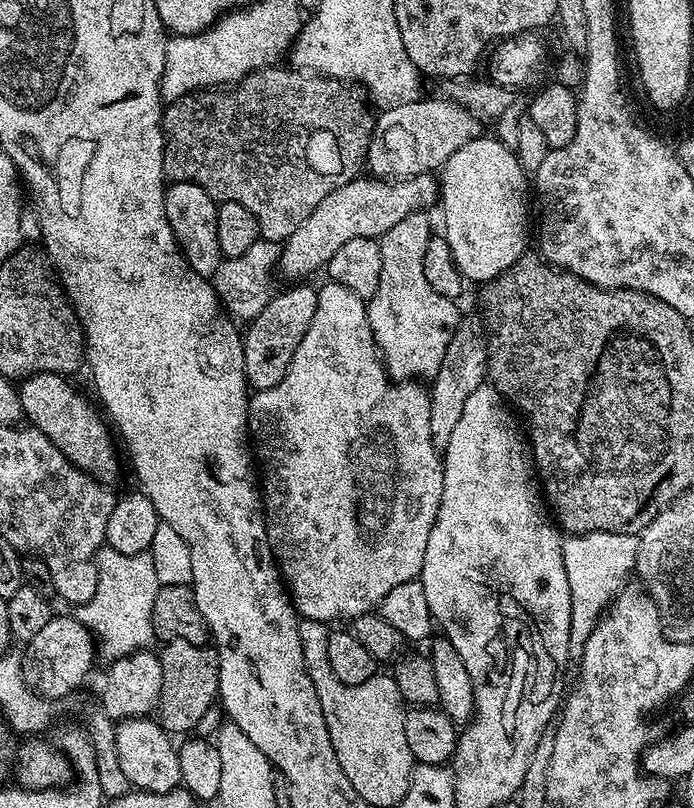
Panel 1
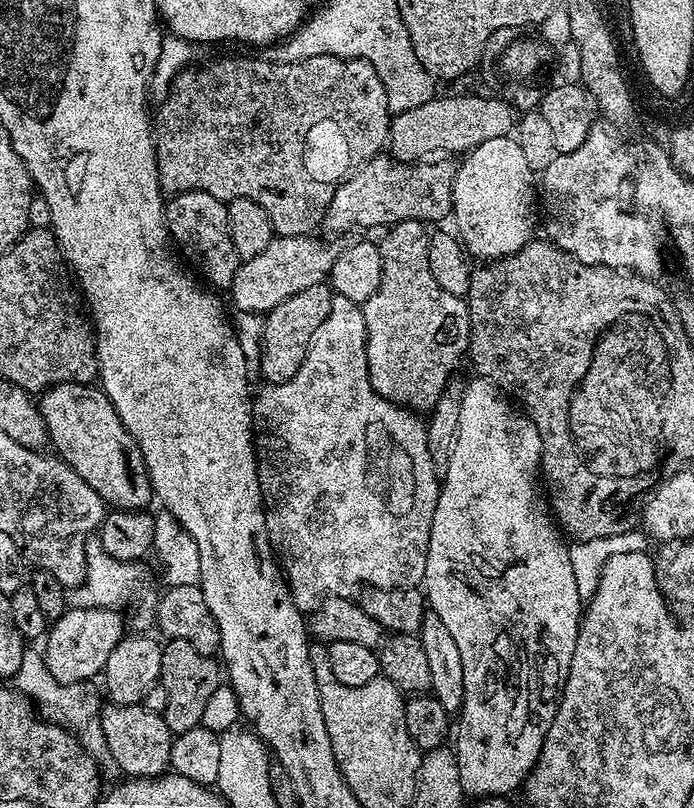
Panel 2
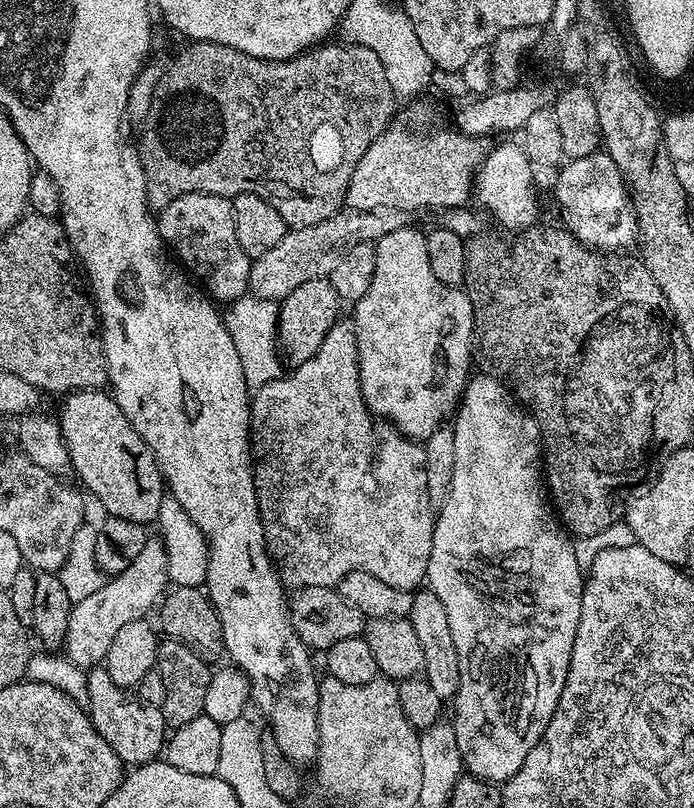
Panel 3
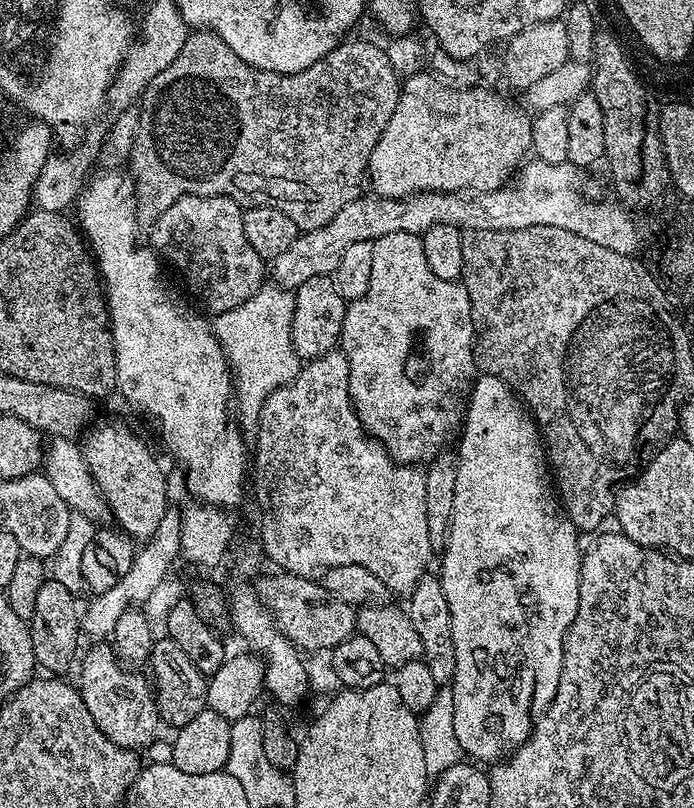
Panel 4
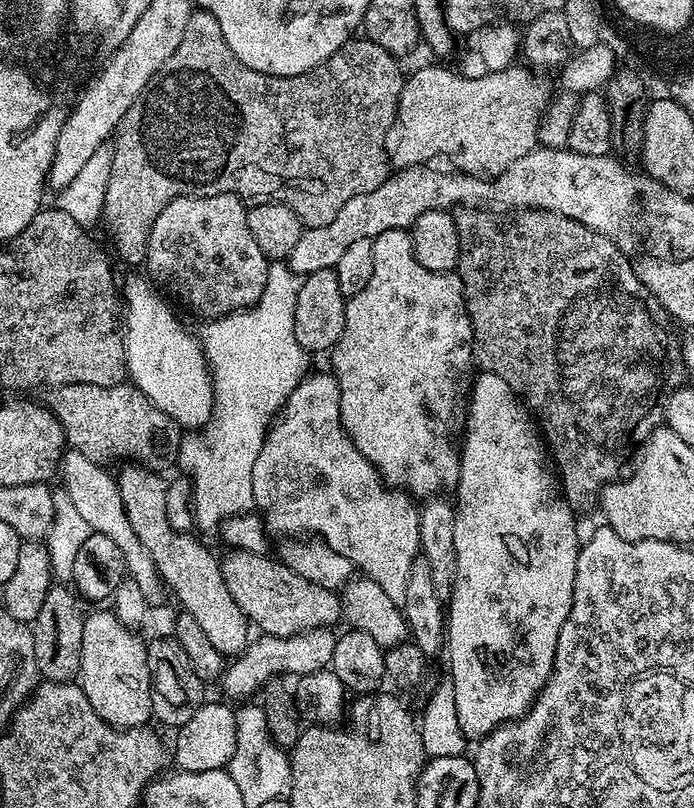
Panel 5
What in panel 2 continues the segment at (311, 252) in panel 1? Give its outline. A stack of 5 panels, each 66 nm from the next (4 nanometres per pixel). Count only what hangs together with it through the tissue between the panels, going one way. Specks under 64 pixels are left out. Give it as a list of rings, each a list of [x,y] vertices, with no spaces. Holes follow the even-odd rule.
[[[377,154],[367,160],[362,167],[357,168],[354,175],[346,178],[338,186],[334,198],[330,202],[328,212],[324,215],[323,227],[329,228],[329,233],[348,232],[351,228],[380,228],[391,226],[407,220],[440,220],[453,211],[452,182],[454,168],[451,164],[432,164],[436,162],[401,162],[388,154]]]

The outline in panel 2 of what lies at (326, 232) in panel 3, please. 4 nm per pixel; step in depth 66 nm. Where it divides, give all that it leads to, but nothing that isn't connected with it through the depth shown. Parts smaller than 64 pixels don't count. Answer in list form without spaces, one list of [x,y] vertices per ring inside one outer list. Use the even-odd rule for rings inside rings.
[[[319,235],[306,236],[276,236],[262,250],[262,254],[254,254],[254,258],[243,261],[234,274],[234,282],[230,289],[232,300],[237,304],[240,312],[255,312],[266,314],[274,306],[286,302],[298,290],[306,290],[306,286],[325,283],[331,273],[334,262],[338,258],[342,247],[339,239],[328,238],[323,244]]]

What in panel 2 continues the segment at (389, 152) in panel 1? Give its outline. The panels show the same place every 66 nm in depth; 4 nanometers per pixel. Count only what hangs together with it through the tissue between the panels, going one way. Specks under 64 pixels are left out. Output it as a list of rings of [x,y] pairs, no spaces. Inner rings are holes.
[[[440,94],[425,105],[393,115],[388,125],[387,147],[401,162],[424,162],[435,157],[435,152],[467,154],[482,142],[509,135],[513,128],[514,109],[504,98]]]

